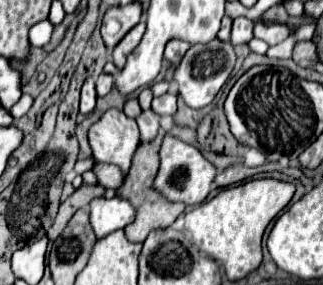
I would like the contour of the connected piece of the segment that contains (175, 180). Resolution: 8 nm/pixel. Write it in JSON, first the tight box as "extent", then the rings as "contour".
{"extent":[155,135,217,205],"contour":[[[173,135],[163,137],[161,165],[155,177],[155,189],[161,191],[169,201],[181,201],[185,205],[197,205],[205,201],[211,191],[211,183],[215,175],[217,175],[217,169],[199,153],[199,149],[195,149],[189,143],[183,143]]]}

